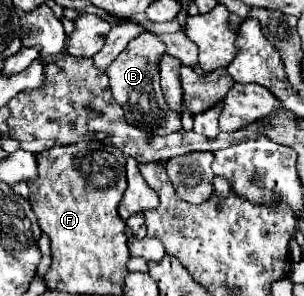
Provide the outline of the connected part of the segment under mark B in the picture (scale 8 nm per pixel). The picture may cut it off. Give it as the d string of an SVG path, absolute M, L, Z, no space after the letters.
M143 32L109 64L107 76L111 84L113 98L125 110L125 120L133 126L141 126L143 130L151 130L153 134L171 134L181 130L181 120L175 110L169 110L159 86L159 56L165 54L165 44L157 40L155 34Z

